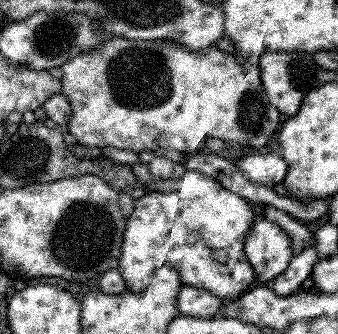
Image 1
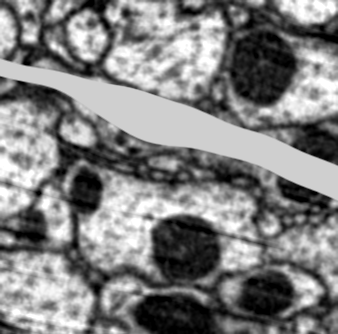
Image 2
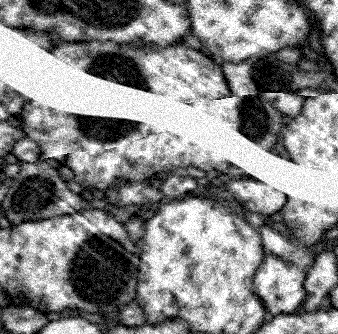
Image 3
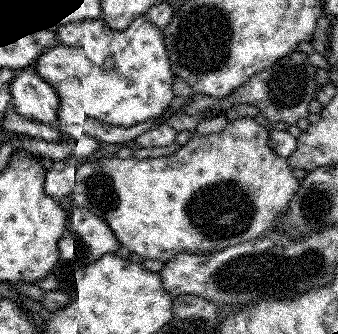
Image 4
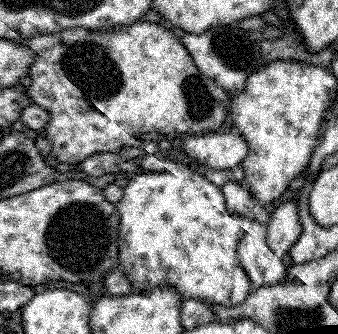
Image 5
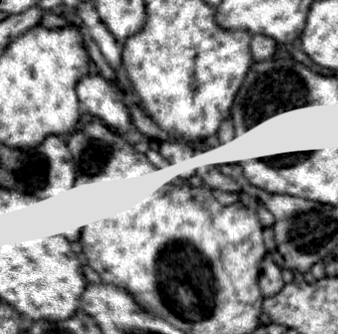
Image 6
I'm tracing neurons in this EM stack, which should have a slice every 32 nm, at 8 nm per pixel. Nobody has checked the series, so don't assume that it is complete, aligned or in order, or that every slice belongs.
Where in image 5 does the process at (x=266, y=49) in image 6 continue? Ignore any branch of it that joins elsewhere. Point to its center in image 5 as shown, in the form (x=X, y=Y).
(x=115, y=284)

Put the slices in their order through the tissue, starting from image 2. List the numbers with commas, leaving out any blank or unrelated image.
2, 1, 4, 6, 3, 5

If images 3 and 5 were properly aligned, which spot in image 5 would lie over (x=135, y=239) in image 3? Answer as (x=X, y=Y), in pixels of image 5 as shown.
(x=114, y=202)

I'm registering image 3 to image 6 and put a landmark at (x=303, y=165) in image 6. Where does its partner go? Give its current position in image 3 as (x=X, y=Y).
(x=71, y=251)

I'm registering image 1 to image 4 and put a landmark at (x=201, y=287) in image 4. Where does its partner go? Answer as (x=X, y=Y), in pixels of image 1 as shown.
(x=190, y=5)

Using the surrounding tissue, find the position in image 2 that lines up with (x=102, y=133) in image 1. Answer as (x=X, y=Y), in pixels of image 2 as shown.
(x=227, y=198)

